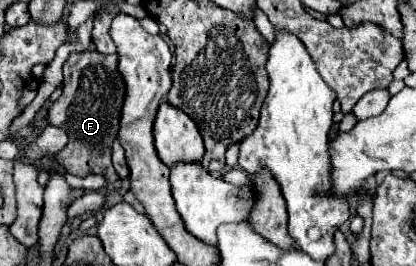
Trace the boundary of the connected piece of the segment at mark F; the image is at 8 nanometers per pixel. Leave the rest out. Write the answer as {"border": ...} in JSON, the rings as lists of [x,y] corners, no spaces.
{"border":[[[98,51],[70,55],[64,65],[64,91],[48,109],[48,123],[68,133],[66,147],[56,155],[56,161],[68,173],[78,177],[100,173],[108,183],[118,181],[112,165],[112,143],[118,139],[124,99],[126,85],[118,71],[118,55],[102,55]]]}

